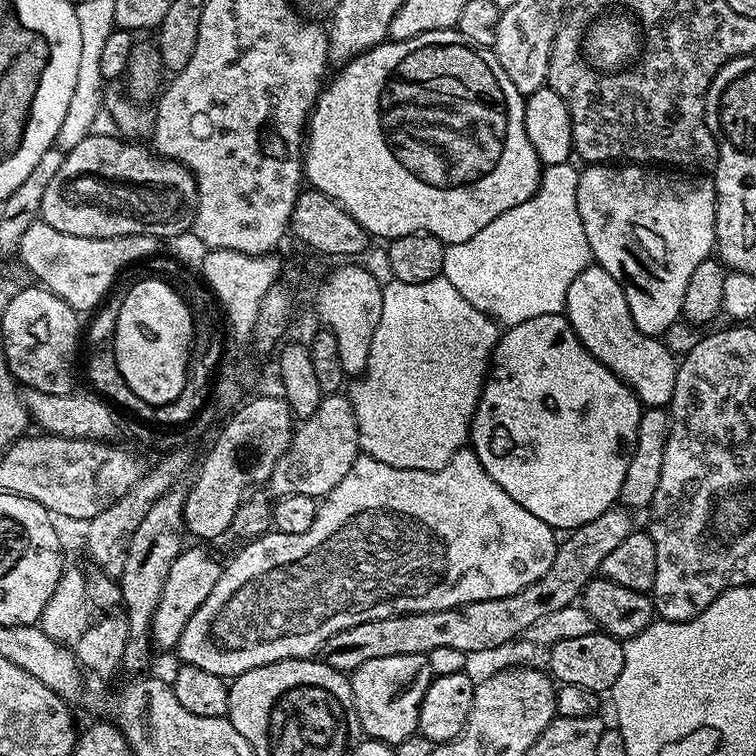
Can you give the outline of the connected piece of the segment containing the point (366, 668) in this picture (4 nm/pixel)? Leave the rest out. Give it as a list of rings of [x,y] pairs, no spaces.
[[[394,654],[386,658],[370,658],[351,673],[354,706],[365,737],[395,746],[413,736],[420,727],[418,714],[422,698],[434,679],[425,654]]]

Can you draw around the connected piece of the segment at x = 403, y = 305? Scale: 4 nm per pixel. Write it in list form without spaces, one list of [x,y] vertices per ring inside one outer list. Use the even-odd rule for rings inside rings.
[[[437,278],[430,282],[421,284],[411,284],[401,280],[392,280],[391,283],[383,285],[384,297],[382,298],[382,318],[378,318],[378,330],[374,330],[374,338],[370,342],[370,354],[368,355],[368,365],[364,373],[355,381],[356,384],[350,391],[354,418],[358,424],[358,438],[363,455],[373,456],[378,462],[386,462],[386,466],[394,466],[402,470],[442,470],[450,458],[458,449],[465,447],[470,440],[470,429],[472,426],[472,416],[476,413],[476,406],[480,401],[480,395],[484,389],[484,382],[490,367],[492,351],[496,349],[496,341],[500,339],[501,329],[491,316],[482,314],[450,282],[443,278]]]

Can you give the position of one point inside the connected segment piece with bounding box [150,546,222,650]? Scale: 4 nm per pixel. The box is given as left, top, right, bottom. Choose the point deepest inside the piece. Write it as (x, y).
(195, 573)

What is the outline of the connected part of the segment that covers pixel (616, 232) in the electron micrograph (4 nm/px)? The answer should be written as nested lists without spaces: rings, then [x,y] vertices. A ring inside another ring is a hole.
[[[601,162],[588,164],[585,169],[580,172],[578,178],[578,218],[582,218],[582,230],[586,230],[586,242],[590,242],[593,257],[609,256],[610,259],[616,260],[614,272],[617,277],[629,276],[632,279],[632,284],[636,287],[634,315],[638,330],[642,330],[642,334],[647,336],[663,337],[664,332],[681,319],[686,298],[686,285],[690,282],[690,274],[694,274],[698,262],[709,259],[713,255],[716,247],[716,185],[709,177],[707,180],[704,177],[707,175],[704,174],[689,174],[684,170],[661,170],[659,167],[645,166],[640,162],[624,162],[619,166],[612,162]]]

